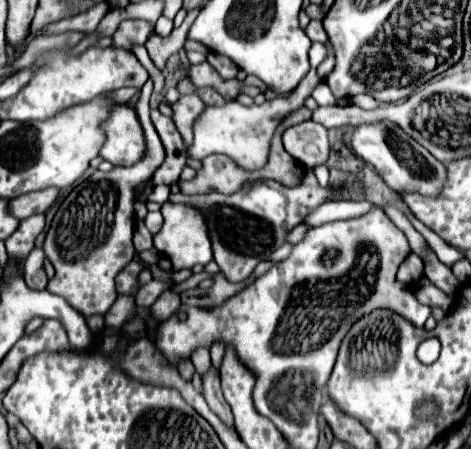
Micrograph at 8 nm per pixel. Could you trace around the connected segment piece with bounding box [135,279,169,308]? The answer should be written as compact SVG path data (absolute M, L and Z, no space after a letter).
M152 279L139 289L135 297L135 303L139 307L149 308L159 297L159 294L166 289L169 289L169 284Z

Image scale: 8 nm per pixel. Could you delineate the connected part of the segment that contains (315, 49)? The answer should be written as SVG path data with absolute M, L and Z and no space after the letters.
M315 42L315 44L311 46L311 50L309 50L309 60L311 60L311 66L313 66L313 68L317 68L317 66L323 62L325 54L327 54L325 46L323 46L323 44L319 44L319 42Z

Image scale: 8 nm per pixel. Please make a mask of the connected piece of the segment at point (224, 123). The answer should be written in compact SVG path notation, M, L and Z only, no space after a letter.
M309 70L305 80L289 96L283 96L283 98L277 96L273 100L265 100L261 106L257 104L243 106L237 100L231 100L225 106L205 108L205 112L193 124L195 140L193 140L193 146L189 148L189 156L193 160L203 160L209 154L225 154L225 156L231 156L231 160L235 160L239 168L249 168L249 172L255 168L263 168L263 164L267 164L267 152L269 152L269 144L275 128L281 124L283 116L289 116L291 112L295 112L295 108L301 108L305 104L305 98L311 96L313 88L319 82L321 80L317 72Z

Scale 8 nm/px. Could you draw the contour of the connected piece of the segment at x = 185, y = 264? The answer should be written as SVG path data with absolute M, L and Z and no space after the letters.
M165 202L161 206L161 214L165 218L161 230L153 236L155 248L159 254L167 256L173 264L173 272L181 269L192 269L196 264L206 265L213 259L211 240L207 236L207 222L203 216L199 216L197 208L191 208L191 204L173 204Z

